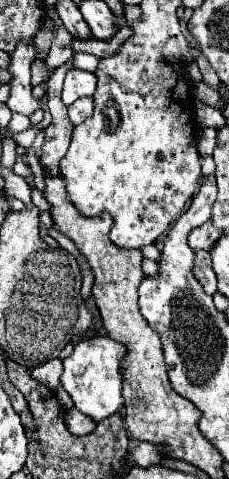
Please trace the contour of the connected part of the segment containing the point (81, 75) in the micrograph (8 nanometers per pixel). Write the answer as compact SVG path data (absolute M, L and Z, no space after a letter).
M70 70L66 80L64 80L64 90L62 90L62 102L70 106L74 100L82 96L92 96L96 90L96 76L86 70Z

